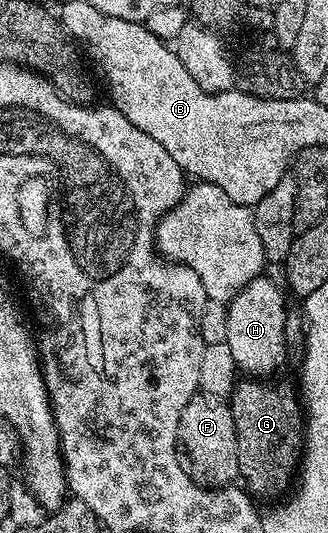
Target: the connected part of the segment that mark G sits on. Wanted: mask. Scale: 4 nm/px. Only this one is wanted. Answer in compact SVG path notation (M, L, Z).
M243 377L236 382L235 390L229 396L233 429L237 429L239 479L242 486L259 501L286 496L303 458L305 415L296 388L294 391L287 383L271 382L275 381Z

